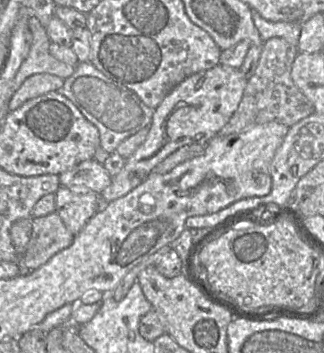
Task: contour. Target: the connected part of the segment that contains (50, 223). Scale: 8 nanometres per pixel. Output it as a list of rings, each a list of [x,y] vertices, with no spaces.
[[[56,211],[33,218],[31,236],[21,259],[28,268],[35,270],[69,247],[74,237]]]

